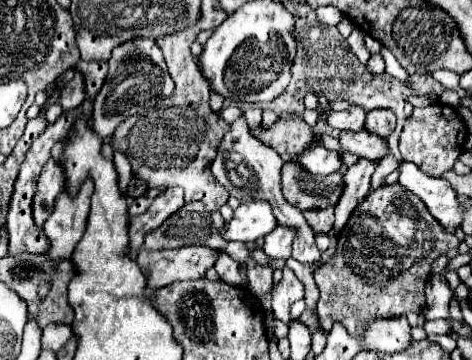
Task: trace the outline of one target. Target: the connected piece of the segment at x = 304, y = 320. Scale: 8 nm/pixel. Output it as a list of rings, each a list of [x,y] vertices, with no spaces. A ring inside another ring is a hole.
[[[306,309],[306,311],[298,317],[298,321],[300,321],[302,325],[306,325],[312,333],[314,333],[314,331],[322,331],[322,333],[324,333],[324,329],[322,329],[322,325],[320,325],[320,319],[318,319],[318,313],[316,313],[316,311]]]

